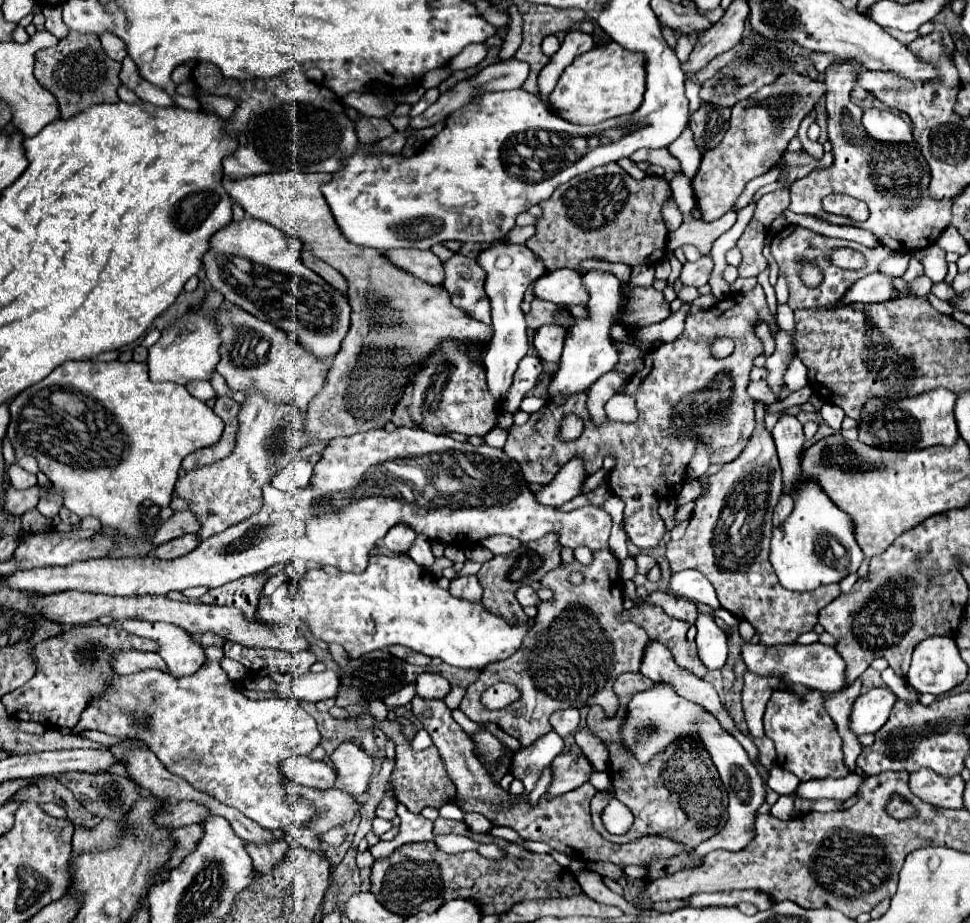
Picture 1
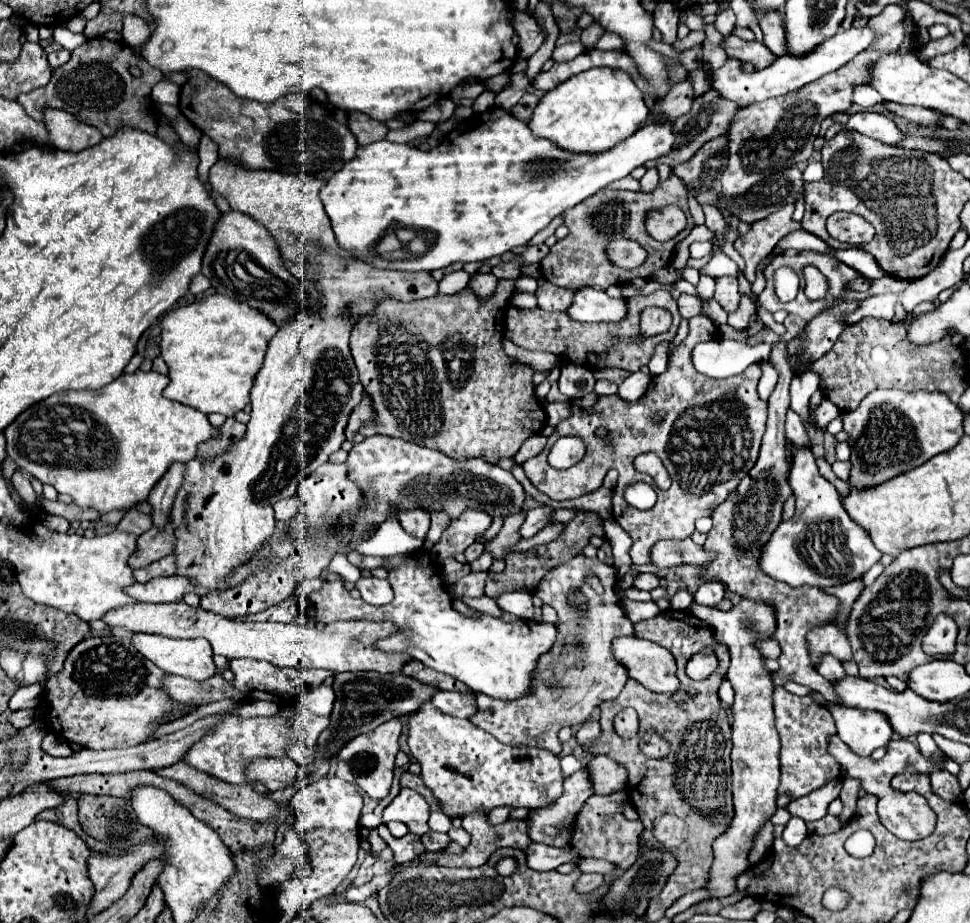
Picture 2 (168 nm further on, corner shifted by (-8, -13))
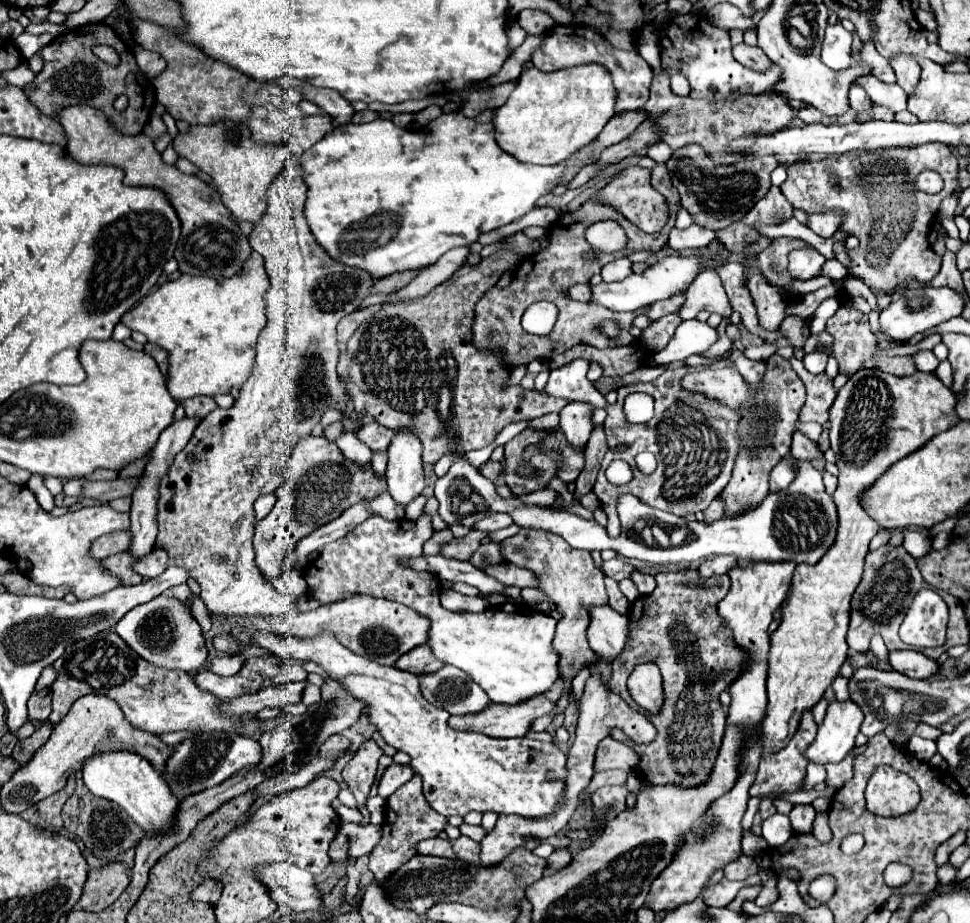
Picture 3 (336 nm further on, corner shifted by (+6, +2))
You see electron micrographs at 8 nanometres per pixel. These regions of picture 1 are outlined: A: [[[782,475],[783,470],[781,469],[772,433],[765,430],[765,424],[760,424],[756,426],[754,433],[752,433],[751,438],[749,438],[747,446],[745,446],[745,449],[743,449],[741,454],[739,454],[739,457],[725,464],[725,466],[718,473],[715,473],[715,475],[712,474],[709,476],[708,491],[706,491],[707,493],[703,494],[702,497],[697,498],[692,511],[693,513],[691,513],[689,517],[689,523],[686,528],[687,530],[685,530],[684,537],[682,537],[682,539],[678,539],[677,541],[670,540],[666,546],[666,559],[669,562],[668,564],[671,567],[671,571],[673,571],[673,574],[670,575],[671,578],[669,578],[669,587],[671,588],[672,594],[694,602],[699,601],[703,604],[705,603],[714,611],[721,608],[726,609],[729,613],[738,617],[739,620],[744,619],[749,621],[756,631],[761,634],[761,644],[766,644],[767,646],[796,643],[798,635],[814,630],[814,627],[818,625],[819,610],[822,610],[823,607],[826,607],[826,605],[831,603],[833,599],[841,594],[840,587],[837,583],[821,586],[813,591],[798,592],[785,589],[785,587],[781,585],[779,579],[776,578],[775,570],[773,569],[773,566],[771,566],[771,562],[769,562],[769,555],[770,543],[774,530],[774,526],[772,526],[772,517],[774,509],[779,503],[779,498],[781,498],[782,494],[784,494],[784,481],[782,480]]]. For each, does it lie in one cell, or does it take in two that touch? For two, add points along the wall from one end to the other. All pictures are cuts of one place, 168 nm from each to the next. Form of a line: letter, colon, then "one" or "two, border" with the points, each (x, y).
A: two, border (673, 572), (683, 569), (698, 570), (713, 587), (718, 603), (722, 607)

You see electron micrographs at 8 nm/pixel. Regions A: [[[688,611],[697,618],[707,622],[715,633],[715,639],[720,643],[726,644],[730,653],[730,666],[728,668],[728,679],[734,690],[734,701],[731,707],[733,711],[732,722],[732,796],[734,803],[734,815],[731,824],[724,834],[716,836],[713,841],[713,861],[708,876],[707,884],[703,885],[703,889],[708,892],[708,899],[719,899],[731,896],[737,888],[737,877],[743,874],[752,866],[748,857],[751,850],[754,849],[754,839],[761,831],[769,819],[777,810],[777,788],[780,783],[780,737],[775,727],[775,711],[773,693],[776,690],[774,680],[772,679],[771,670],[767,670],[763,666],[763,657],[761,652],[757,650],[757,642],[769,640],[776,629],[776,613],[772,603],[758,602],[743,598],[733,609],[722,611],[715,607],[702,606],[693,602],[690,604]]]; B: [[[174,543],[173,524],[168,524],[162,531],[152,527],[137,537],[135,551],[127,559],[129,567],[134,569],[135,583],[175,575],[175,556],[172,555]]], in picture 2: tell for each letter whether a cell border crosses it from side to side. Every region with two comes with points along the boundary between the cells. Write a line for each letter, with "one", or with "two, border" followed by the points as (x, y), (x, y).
A: one
B: two, border (171, 554), (168, 553), (147, 565), (134, 569)

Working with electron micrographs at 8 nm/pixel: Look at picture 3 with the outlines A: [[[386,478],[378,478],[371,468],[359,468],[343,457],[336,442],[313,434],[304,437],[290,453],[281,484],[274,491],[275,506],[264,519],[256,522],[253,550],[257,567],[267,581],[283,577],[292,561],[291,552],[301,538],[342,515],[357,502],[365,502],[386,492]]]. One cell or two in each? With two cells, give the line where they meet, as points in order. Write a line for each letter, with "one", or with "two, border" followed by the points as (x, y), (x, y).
A: one

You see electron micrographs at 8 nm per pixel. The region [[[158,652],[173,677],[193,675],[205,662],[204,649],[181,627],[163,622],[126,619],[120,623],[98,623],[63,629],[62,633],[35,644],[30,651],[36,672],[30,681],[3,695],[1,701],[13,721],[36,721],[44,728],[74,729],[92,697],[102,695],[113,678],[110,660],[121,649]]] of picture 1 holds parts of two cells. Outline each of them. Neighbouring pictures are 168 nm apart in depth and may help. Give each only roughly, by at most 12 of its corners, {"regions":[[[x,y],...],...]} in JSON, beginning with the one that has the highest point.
{"regions":[[[126,619],[128,633],[159,643],[173,677],[193,675],[204,649],[181,627]],[[119,623],[63,629],[31,648],[36,672],[1,701],[13,721],[74,729],[110,660],[159,643]]]}

